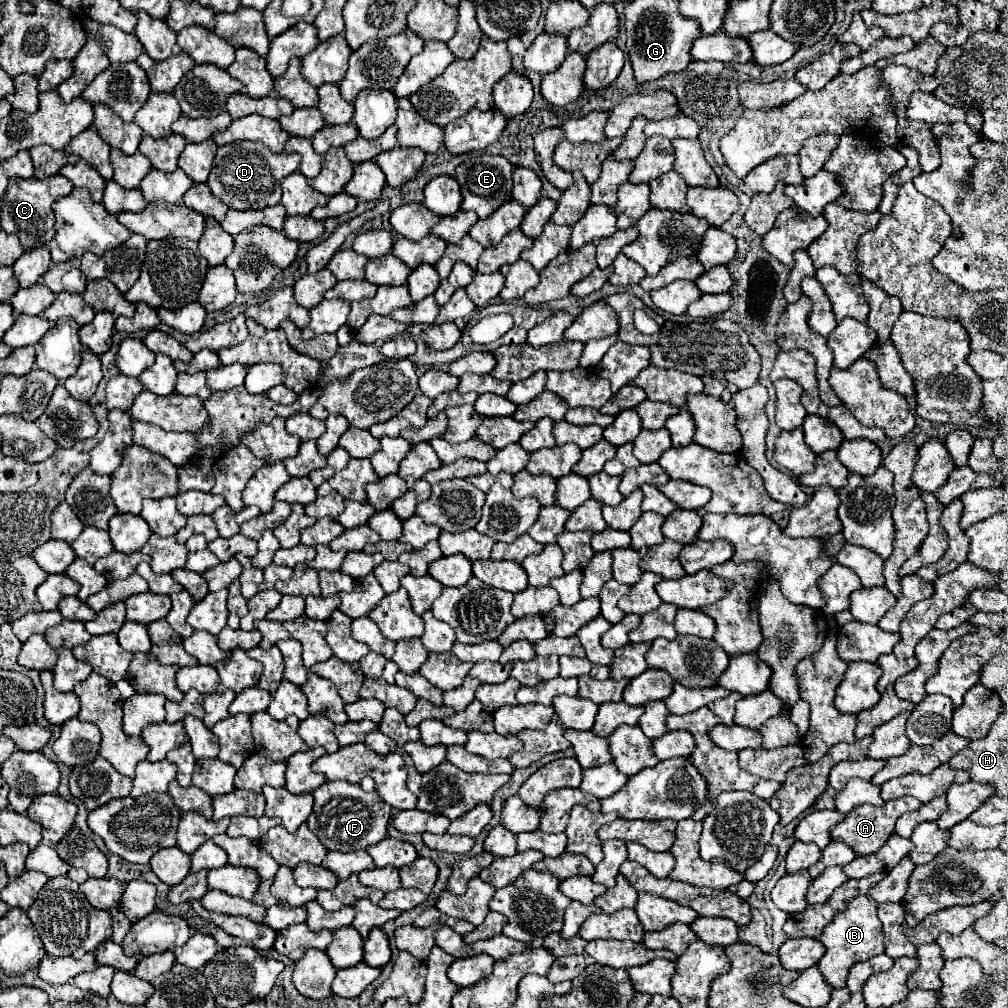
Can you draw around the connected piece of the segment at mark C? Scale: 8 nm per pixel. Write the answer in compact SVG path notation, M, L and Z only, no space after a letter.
M47 176L43 180L39 178L11 178L11 184L7 188L7 192L3 194L3 214L1 214L1 228L9 234L17 234L23 248L31 250L35 246L47 246L51 242L51 238L55 236L53 224L55 224L55 216L53 216L53 202L59 200L61 196L67 196L73 190L73 184L61 176Z

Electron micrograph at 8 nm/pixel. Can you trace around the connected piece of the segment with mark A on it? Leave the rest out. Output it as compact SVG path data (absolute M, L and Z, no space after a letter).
M903 796L903 798L895 798L895 800L889 800L885 802L885 806L877 808L877 806L869 806L869 804L861 804L859 808L853 808L849 814L845 814L845 820L841 820L835 828L831 828L831 838L833 840L839 840L839 842L845 842L847 846L851 846L859 856L863 854L873 854L877 852L885 842L887 838L893 834L893 828L895 828L895 822L901 814L905 812L911 812L915 808L919 808L921 802L917 798L911 798L911 796Z

